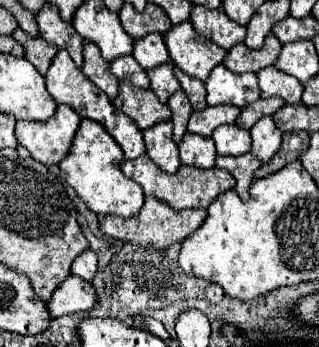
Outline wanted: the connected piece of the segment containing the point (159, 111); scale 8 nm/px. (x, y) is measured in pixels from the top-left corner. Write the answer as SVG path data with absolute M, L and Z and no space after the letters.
M120 81L120 93L112 103L116 109L126 113L142 131L172 117L168 105L160 103L152 89L138 89L128 81Z

